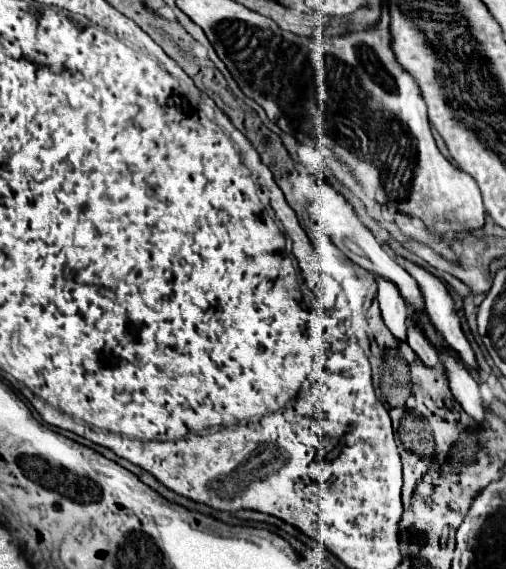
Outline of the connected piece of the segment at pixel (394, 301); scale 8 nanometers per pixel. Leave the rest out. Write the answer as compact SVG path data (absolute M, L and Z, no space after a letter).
M377 277L377 283L379 283L379 307L381 307L383 323L397 341L407 341L409 311L407 305L403 303L403 297L395 289L395 285L391 285L391 281Z

